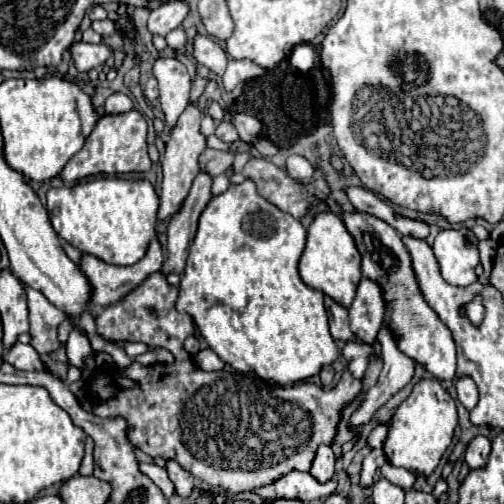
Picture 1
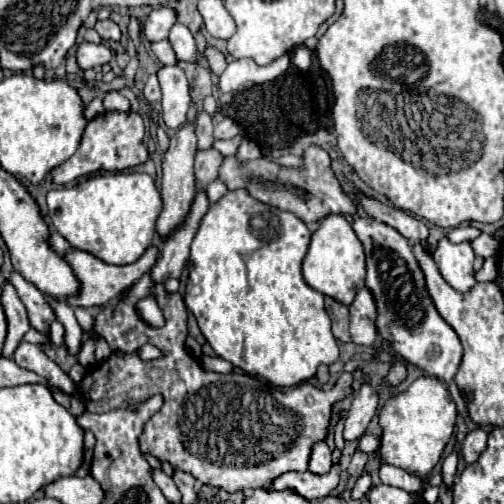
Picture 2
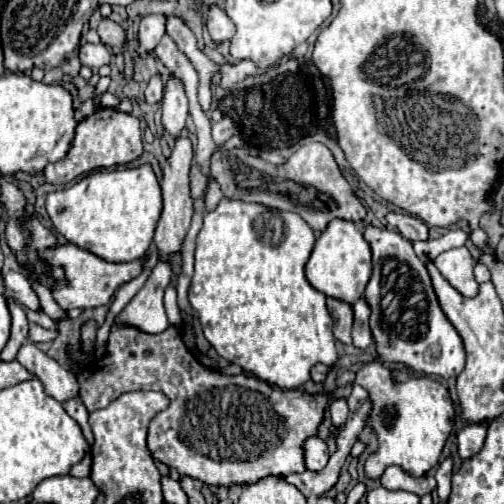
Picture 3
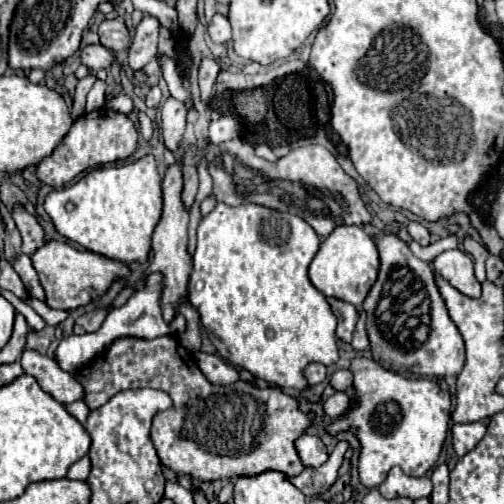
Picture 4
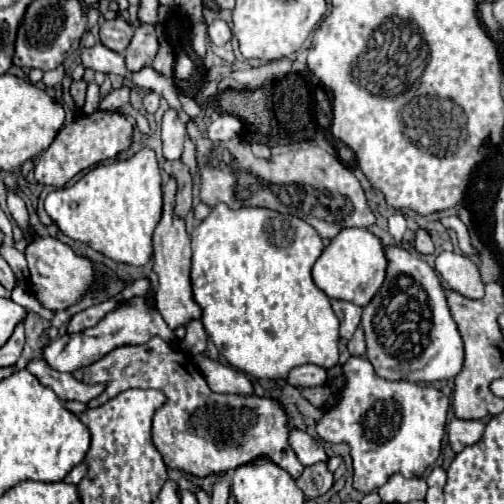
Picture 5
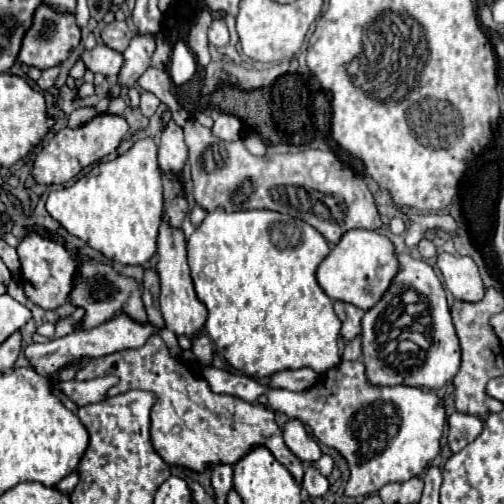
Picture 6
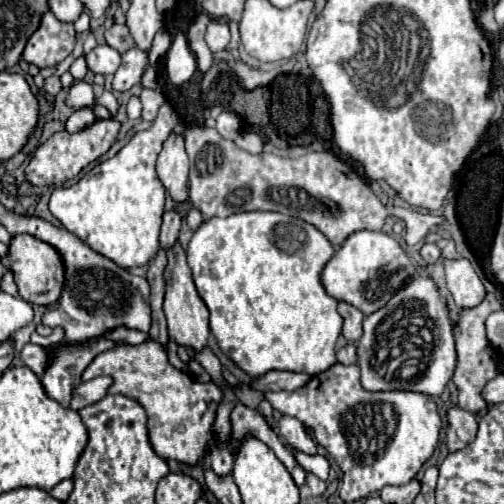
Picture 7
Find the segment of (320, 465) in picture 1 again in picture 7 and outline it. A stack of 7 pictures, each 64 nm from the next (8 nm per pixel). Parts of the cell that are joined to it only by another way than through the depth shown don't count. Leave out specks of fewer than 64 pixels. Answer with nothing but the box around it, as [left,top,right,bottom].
[278,416,318,456]

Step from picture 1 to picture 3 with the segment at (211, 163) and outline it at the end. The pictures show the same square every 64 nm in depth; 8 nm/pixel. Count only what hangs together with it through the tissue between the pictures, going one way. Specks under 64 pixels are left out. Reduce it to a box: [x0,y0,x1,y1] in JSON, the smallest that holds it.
[190,162,212,198]

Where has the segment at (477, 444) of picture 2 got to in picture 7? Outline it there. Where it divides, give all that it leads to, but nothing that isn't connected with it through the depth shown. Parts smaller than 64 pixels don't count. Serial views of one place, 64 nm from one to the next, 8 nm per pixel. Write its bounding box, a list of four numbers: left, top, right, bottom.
[446,406,478,452]

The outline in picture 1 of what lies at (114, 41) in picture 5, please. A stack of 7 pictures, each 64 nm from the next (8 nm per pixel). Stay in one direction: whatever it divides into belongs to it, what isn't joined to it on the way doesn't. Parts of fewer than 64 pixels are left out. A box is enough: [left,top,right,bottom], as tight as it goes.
[92,20,116,36]

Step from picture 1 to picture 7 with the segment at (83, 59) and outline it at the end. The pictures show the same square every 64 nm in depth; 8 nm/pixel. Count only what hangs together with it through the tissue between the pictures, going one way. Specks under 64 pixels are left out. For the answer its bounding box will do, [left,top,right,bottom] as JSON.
[86,44,120,74]

